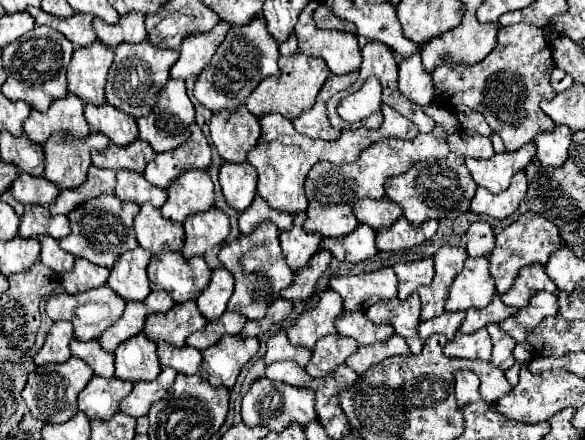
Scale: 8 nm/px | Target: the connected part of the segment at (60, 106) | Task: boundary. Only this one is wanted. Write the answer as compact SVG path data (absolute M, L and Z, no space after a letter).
M69 92L65 98L57 98L55 102L51 102L47 112L31 110L29 118L23 124L25 134L37 144L45 144L47 138L59 130L71 132L73 138L83 138L91 132L87 120L83 118L83 106L83 100Z

